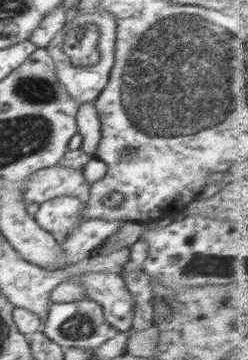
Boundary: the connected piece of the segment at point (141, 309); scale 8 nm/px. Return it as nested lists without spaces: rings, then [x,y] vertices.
[[[138,239],[131,245],[130,256],[121,271],[126,288],[135,297],[135,315],[131,331],[144,331],[154,325],[152,277],[144,272],[142,267],[146,252],[148,252],[146,241]]]

